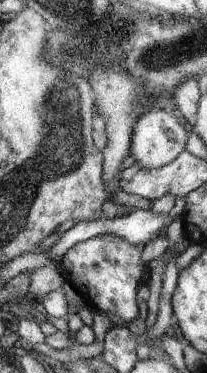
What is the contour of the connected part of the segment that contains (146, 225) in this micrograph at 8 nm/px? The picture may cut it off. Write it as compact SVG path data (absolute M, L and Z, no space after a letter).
M179 196L179 198L175 198L174 207L165 215L157 216L157 214L153 214L153 212L149 210L135 208L128 215L121 217L108 219L105 216L101 216L95 221L78 221L73 228L62 233L59 240L49 248L49 256L51 256L51 260L61 261L62 256L67 252L68 248L75 246L79 241L89 240L95 236L101 236L101 234L115 234L115 236L121 236L123 240L129 240L129 244L145 246L147 242L155 240L155 238L160 235L159 232L161 232L165 226L169 226L172 220L175 220L177 216L181 216L184 212L185 205L185 197Z

